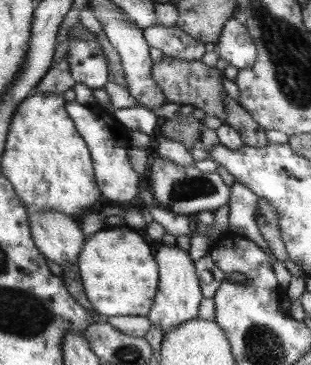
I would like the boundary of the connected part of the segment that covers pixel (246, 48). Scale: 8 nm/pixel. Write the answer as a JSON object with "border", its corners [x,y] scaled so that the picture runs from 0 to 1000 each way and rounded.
{"border":[[[749,49],[720,63],[691,126],[704,156],[727,164],[736,178],[756,181],[762,192],[820,173],[826,142],[814,104],[794,93],[788,71]]]}

